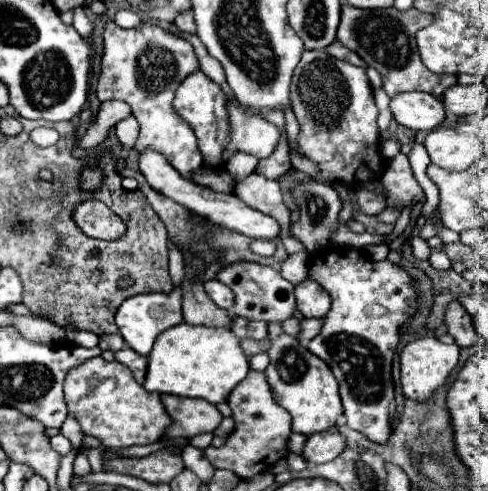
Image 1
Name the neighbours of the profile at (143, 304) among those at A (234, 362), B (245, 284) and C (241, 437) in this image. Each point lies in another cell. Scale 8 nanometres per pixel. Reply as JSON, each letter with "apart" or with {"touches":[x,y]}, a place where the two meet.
{"A":{"touches":[163,333]},"B":"apart","C":"apart"}

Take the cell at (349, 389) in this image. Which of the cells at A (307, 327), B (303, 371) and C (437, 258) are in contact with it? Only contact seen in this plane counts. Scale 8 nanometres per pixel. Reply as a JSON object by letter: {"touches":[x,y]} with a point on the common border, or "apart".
{"A":{"touches":[318,333]},"B":{"touches":[332,374]},"C":"apart"}

